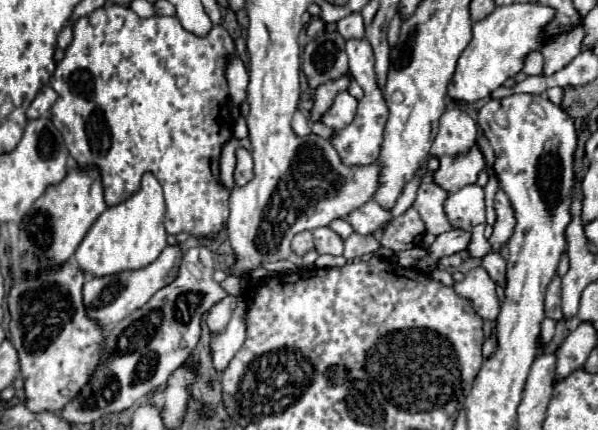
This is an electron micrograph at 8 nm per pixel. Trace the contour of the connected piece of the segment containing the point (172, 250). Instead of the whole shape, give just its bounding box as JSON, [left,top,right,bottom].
[83,245,183,327]

